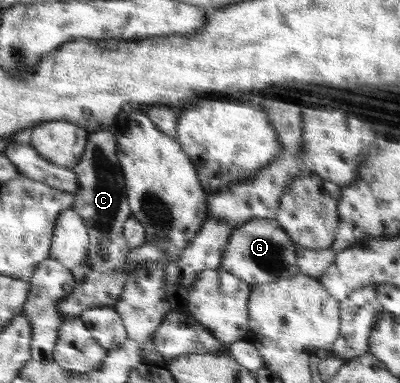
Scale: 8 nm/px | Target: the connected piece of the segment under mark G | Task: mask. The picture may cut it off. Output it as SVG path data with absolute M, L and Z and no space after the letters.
M251 219L235 228L223 251L222 269L234 274L250 286L300 274L293 240L286 230L279 227L279 224L272 219Z

